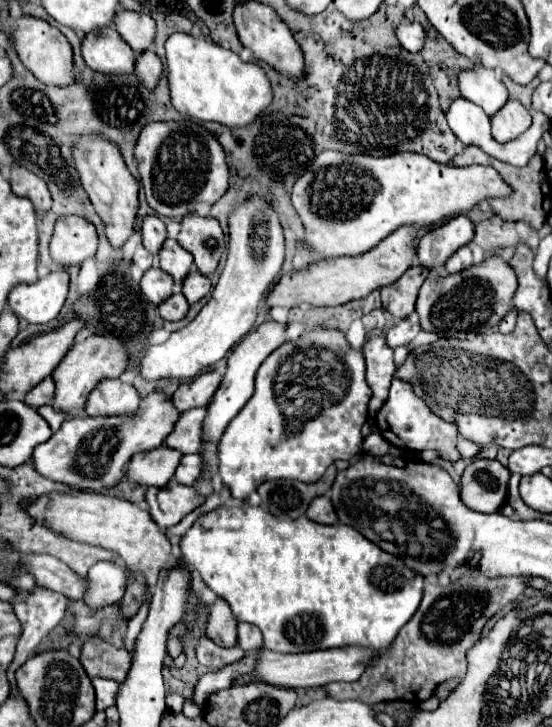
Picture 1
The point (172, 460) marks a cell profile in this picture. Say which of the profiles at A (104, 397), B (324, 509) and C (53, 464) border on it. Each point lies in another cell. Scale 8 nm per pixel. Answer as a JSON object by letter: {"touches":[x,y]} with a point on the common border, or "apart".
{"A":"apart","B":"apart","C":{"touches":[137,453]}}

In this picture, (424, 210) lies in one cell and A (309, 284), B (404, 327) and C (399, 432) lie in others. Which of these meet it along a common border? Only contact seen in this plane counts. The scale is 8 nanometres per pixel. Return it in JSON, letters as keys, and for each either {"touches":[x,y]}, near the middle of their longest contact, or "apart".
{"A":{"touches":[372,248]},"B":"apart","C":"apart"}

